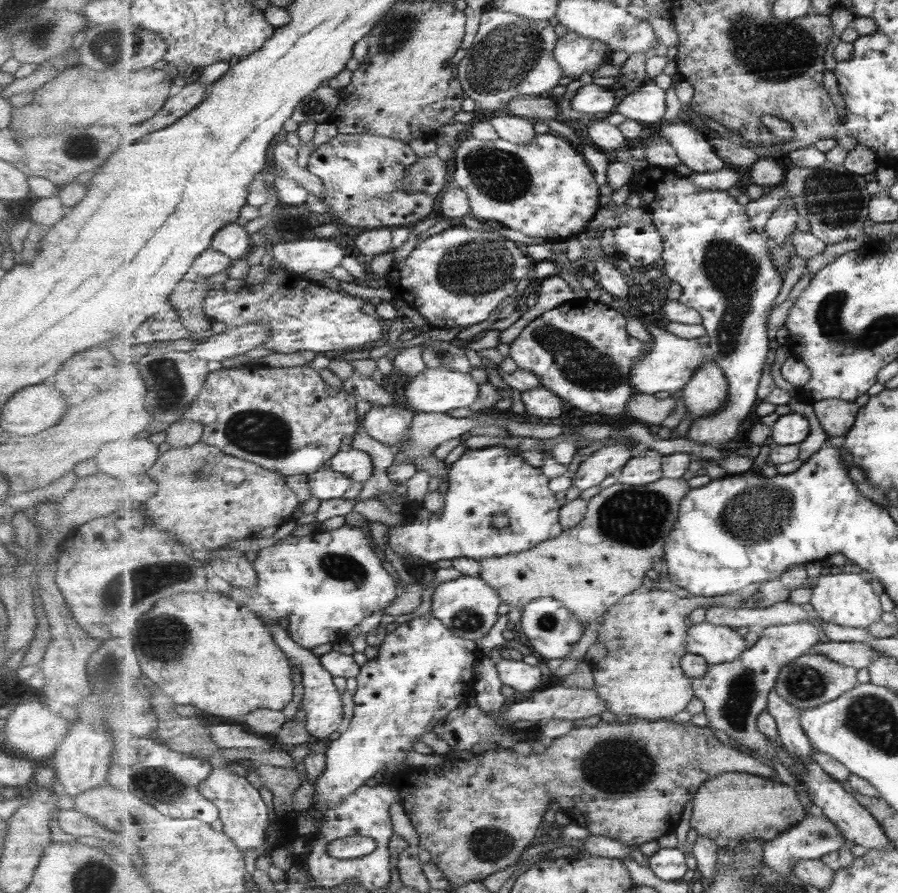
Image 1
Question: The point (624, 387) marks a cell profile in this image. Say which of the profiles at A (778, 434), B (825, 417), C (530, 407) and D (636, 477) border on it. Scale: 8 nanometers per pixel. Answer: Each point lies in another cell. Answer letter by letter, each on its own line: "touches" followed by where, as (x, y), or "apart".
A: apart
B: apart
C: touches (553, 391)
D: apart

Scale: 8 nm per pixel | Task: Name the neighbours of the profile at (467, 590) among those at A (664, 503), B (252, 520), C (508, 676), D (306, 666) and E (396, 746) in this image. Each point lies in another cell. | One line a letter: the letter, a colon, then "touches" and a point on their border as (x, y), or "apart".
A: touches (492, 586)
B: apart
C: apart
D: apart
E: touches (450, 627)

